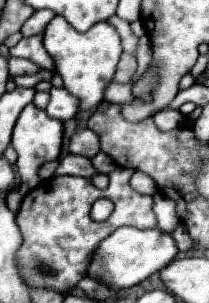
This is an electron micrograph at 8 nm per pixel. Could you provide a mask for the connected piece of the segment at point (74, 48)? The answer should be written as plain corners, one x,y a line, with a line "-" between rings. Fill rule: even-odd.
55,16
43,32
43,44
55,60
55,68
61,74
65,88
81,100
81,110
97,106
113,80
115,66
123,52
117,30
109,22
97,22
87,32
77,32
63,16

